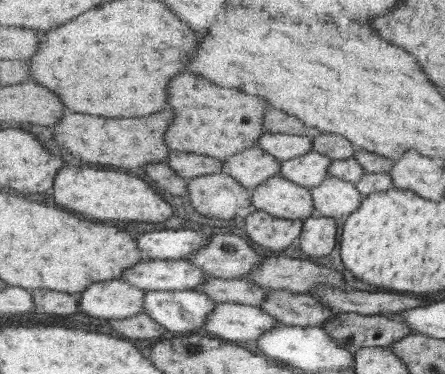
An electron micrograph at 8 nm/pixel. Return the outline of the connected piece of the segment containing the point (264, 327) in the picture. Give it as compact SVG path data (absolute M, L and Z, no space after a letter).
M235 303L219 304L213 316L207 319L205 331L231 343L261 339L271 329L282 323L260 307Z

